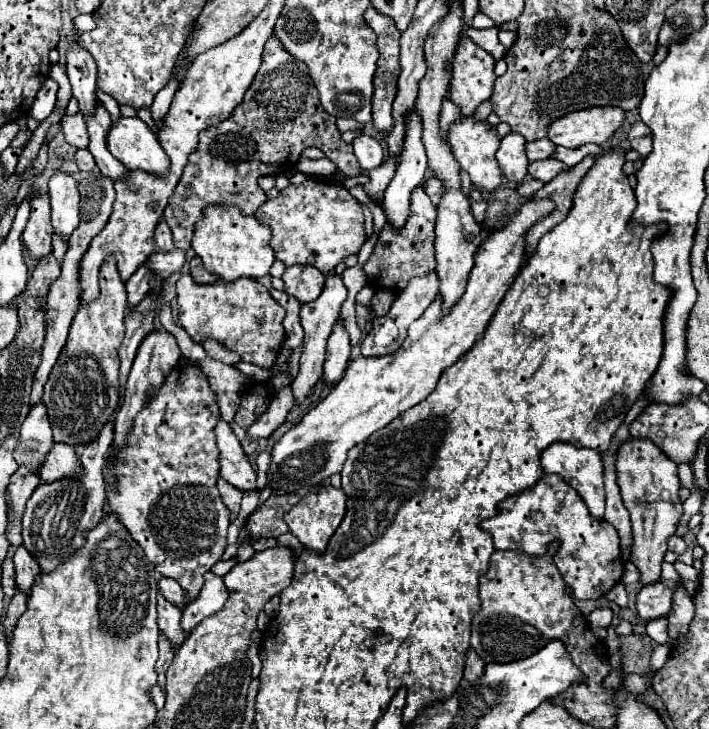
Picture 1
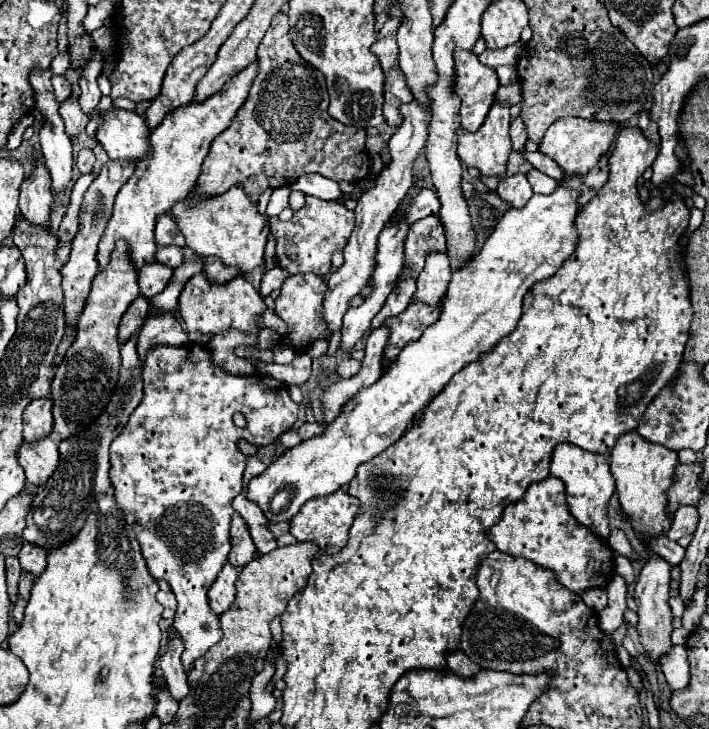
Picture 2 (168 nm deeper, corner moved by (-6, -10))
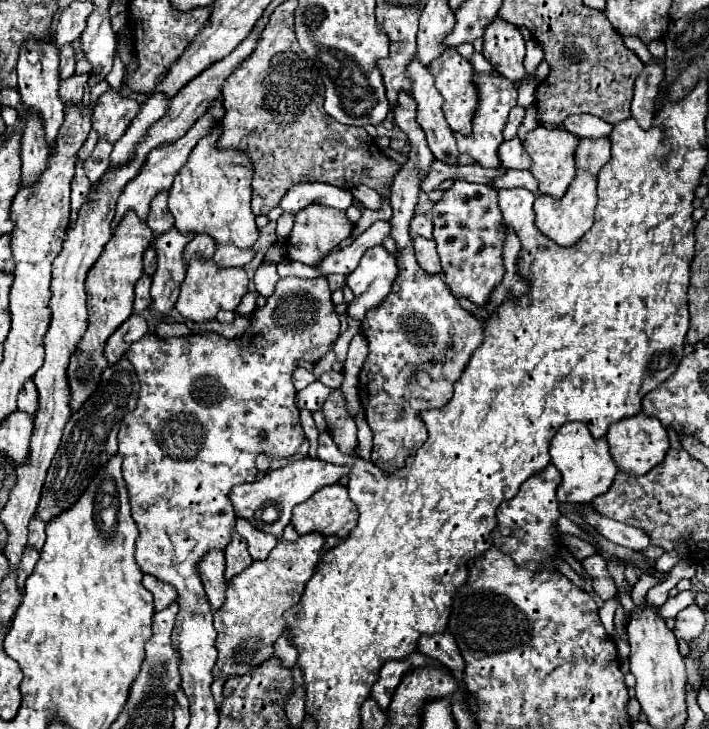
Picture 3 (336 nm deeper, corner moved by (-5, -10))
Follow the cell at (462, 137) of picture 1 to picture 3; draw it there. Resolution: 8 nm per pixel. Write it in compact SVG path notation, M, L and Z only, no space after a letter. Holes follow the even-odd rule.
M475 73L473 83L477 87L477 107L475 107L475 117L473 117L473 133L469 137L455 135L455 141L457 141L457 147L461 153L469 153L483 167L499 167L499 159L497 159L495 151L499 149L499 143L503 143L501 133L507 123L507 115L517 105L517 89L503 75L491 75L491 73Z

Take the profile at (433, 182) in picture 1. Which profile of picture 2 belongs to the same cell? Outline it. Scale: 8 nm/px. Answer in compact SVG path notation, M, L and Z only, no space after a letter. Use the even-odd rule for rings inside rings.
M424 189L412 203L402 203L404 213L408 215L408 223L414 223L428 215L438 215L440 201L434 189Z

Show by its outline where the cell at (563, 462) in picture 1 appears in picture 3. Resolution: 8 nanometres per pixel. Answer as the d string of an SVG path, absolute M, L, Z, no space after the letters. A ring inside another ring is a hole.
M579 421L565 423L557 431L557 435L551 441L549 453L551 453L551 463L561 471L561 477L563 477L561 485L557 489L557 499L561 503L571 503L571 505L591 503L597 495L603 495L605 491L609 491L609 487L619 471L615 461L611 459L607 439L605 437L593 439L587 425L579 423Z

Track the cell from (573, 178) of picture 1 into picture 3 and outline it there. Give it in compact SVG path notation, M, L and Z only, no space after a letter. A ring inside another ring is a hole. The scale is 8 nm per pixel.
M583 137L579 141L579 147L575 149L577 167L589 171L591 175L597 175L599 169L609 161L609 157L611 157L611 147L607 137L599 137L599 139Z

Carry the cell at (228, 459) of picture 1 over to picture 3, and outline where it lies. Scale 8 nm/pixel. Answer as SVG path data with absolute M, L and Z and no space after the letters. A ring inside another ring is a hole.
M239 519L237 525L235 525L235 529L237 529L237 533L247 541L249 555L251 555L253 561L267 559L267 555L271 553L271 549L277 545L277 537L257 531L257 529L251 527L251 523L247 523L245 519Z

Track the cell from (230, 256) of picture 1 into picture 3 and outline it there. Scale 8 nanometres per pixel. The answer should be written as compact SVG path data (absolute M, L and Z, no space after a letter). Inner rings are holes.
M221 95L209 105L207 109L213 119L215 127L205 135L189 155L189 161L181 167L181 171L173 179L173 187L169 191L169 211L175 217L175 227L183 233L207 233L217 243L235 243L237 247L251 247L257 241L257 225L255 215L251 211L251 179L253 179L253 165L251 159L239 149L221 149L217 147L221 135L221 119L223 119L223 105Z

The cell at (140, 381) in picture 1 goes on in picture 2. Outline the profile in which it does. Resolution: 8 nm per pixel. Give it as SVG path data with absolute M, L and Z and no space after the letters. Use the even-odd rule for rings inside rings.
M172 313L164 315L150 315L140 333L138 333L138 355L140 361L146 361L146 353L156 349L158 345L168 345L168 347L184 347L188 345L188 335L182 331L180 323Z

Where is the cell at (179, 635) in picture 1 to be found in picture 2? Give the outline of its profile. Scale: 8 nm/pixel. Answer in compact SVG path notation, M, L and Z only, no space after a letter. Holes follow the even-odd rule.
M172 631L170 639L166 641L162 653L160 653L160 659L158 659L158 665L160 669L164 671L164 677L166 677L166 683L168 683L168 689L172 693L174 699L182 699L184 695L188 695L188 681L186 681L186 671L182 667L182 657L184 653L184 643L180 639L180 635L176 631Z

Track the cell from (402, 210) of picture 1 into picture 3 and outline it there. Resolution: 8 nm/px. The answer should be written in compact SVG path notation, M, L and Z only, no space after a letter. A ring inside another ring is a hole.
M371 247L361 257L357 269L347 277L347 285L353 291L353 301L347 309L347 315L365 319L367 309L379 305L383 295L389 293L397 271L395 257L385 247Z

